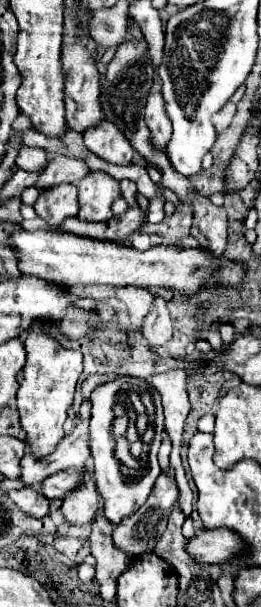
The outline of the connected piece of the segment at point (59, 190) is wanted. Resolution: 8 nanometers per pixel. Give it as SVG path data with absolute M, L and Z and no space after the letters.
M69 183L49 187L49 191L41 191L41 195L33 207L41 219L45 219L51 227L55 227L65 217L77 215L77 211L79 211L77 187L69 185Z

